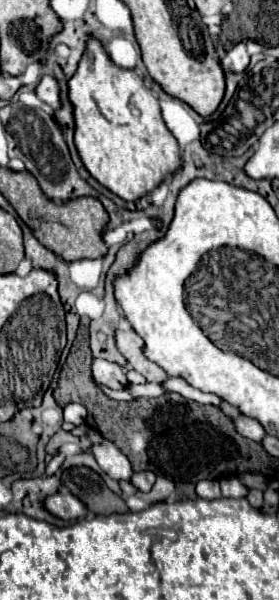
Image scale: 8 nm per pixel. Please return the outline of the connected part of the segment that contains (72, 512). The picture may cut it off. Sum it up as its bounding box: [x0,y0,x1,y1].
[43,491,87,521]

